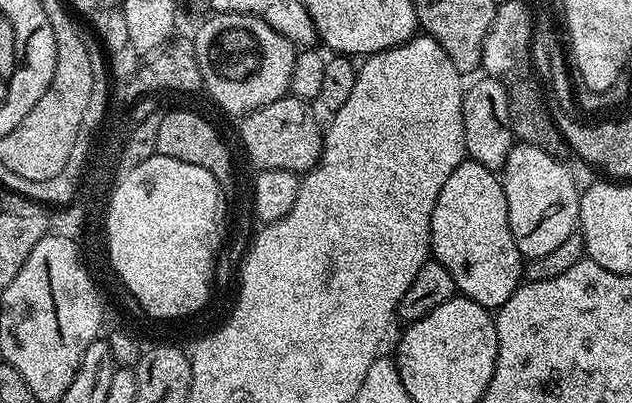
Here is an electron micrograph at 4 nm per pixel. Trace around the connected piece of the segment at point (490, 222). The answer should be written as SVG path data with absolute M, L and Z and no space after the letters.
M464 159L453 171L453 175L449 175L449 179L445 179L445 187L441 187L441 191L437 195L437 203L433 207L433 215L431 216L431 253L434 260L440 261L445 267L445 271L449 271L449 275L453 275L453 283L456 290L462 296L468 297L473 303L477 303L488 311L498 311L511 298L513 291L519 288L521 278L525 273L525 265L517 251L517 243L513 243L513 231L509 227L509 207L505 199L502 180L497 176L496 170L486 169L485 167L481 167L481 163Z

